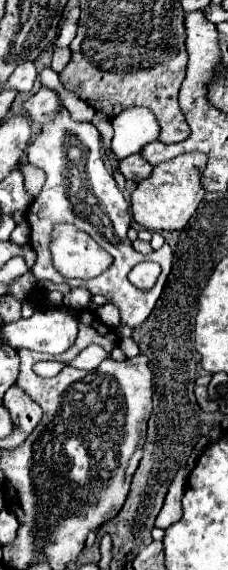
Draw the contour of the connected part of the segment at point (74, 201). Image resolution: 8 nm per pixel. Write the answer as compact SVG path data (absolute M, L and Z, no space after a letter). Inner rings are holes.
M60 108L54 114L54 120L46 122L42 126L42 130L34 136L34 140L28 144L26 154L28 154L28 162L42 168L48 176L42 192L34 198L34 202L26 210L26 222L30 226L30 244L38 254L32 274L36 276L36 280L70 284L70 280L62 278L60 274L48 274L48 254L50 254L48 242L50 242L50 230L54 224L60 224L60 222L74 224L76 228L88 232L114 258L114 262L110 264L110 268L106 272L102 272L102 276L82 280L82 284L76 284L76 286L86 286L90 290L90 294L108 294L112 298L110 302L120 308L122 324L136 328L150 316L158 296L162 294L162 288L164 288L166 278L172 268L174 254L168 244L164 244L160 250L150 252L146 256L138 254L132 248L132 242L126 238L128 218L130 218L128 204L126 204L122 192L118 190L114 176L108 172L108 168L102 162L100 132L94 128L92 122L76 122L76 120L72 120L72 116L66 108ZM74 142L76 142L76 146L74 146ZM68 150L76 150L78 156L68 160L68 156L66 156ZM146 260L158 262L162 270L156 278L156 284L150 290L140 290L132 282L128 282L126 274L136 264L146 262Z

